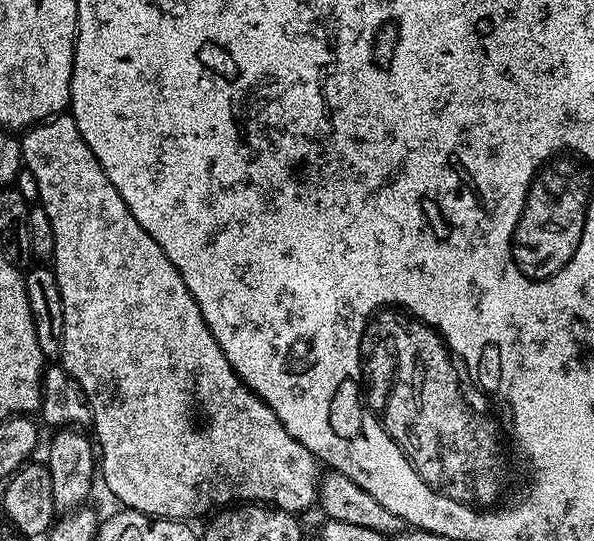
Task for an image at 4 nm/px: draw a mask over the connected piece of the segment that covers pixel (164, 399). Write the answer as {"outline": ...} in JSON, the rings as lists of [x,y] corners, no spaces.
{"outline":[[[69,114],[52,116],[51,119],[26,129],[21,143],[25,168],[37,180],[38,203],[45,210],[45,214],[49,214],[49,226],[53,226],[53,267],[57,286],[61,290],[61,306],[65,310],[61,366],[78,382],[91,407],[91,424],[95,428],[94,439],[97,441],[97,464],[101,469],[104,486],[123,503],[120,505],[124,509],[161,520],[195,522],[198,516],[203,516],[206,512],[211,514],[236,502],[262,502],[294,514],[302,514],[310,504],[314,505],[319,495],[320,461],[309,450],[305,450],[305,446],[301,446],[301,442],[297,442],[297,438],[293,438],[289,430],[285,430],[281,418],[277,418],[271,407],[253,389],[245,386],[233,366],[229,366],[229,358],[225,358],[221,346],[217,346],[217,338],[213,338],[193,294],[189,294],[189,286],[185,286],[173,262],[165,258],[161,246],[153,242],[153,238],[149,238],[137,218],[133,218],[129,206],[125,206],[121,194],[117,194],[113,182],[109,182],[109,178],[101,170],[93,150],[89,150],[85,138],[81,138],[74,118]]]}

